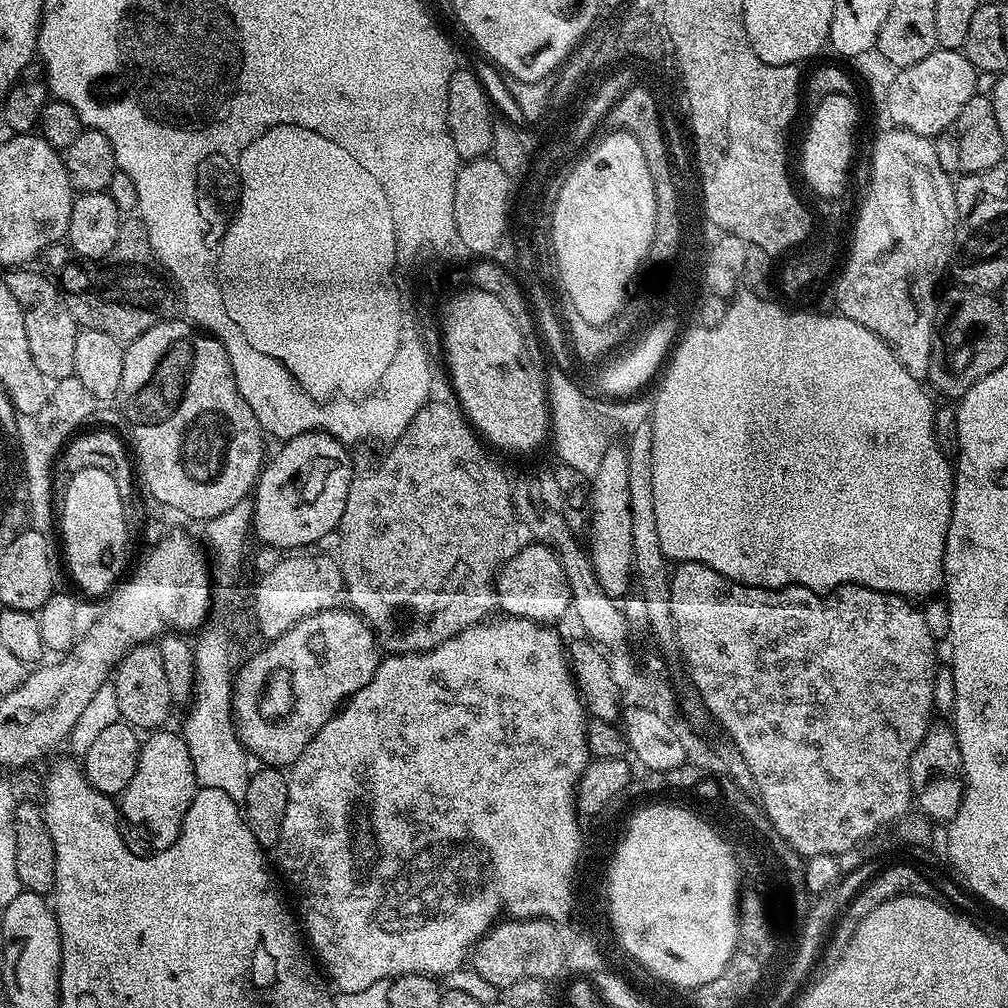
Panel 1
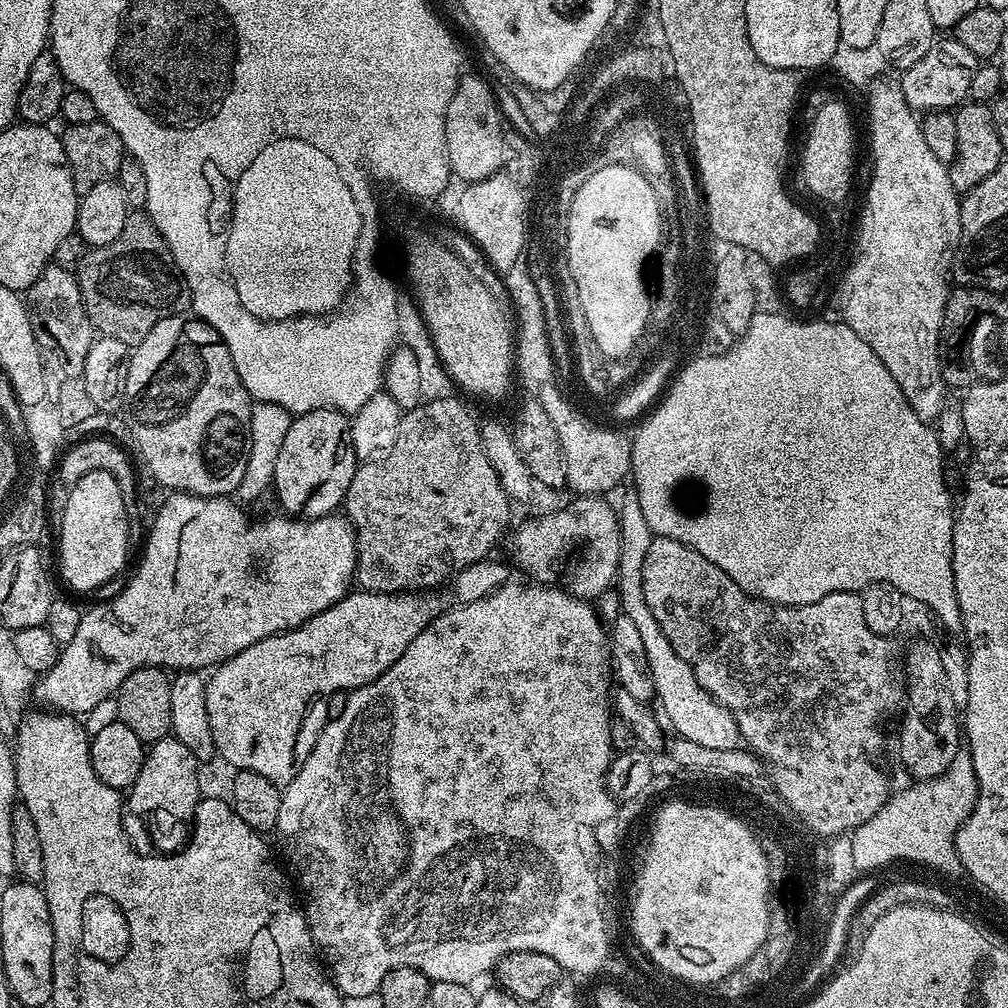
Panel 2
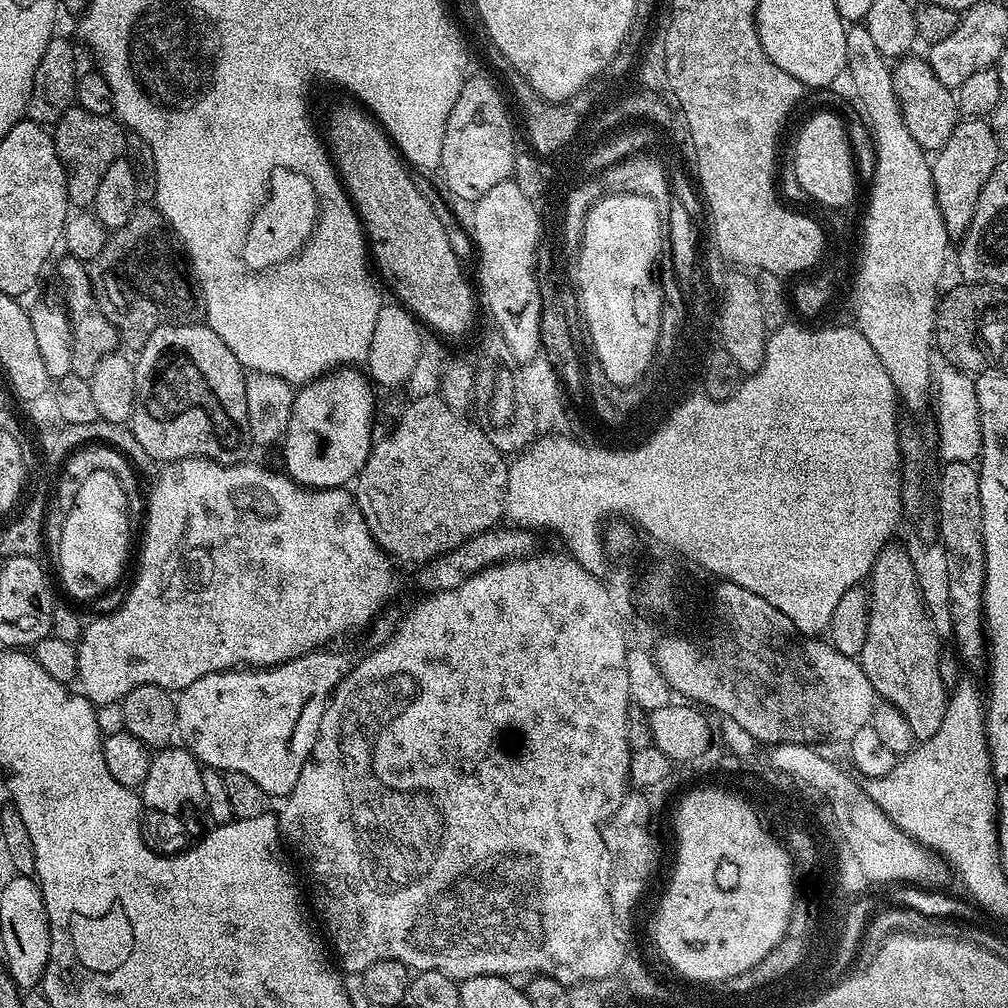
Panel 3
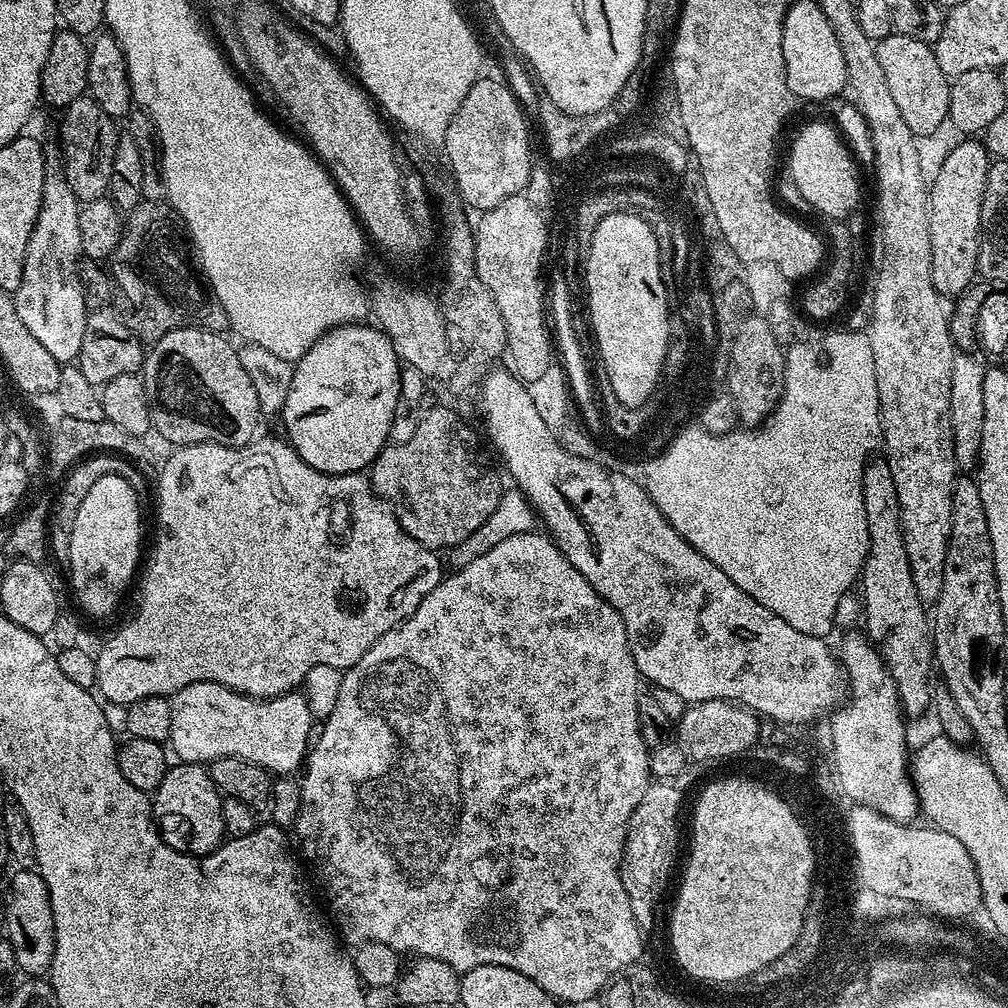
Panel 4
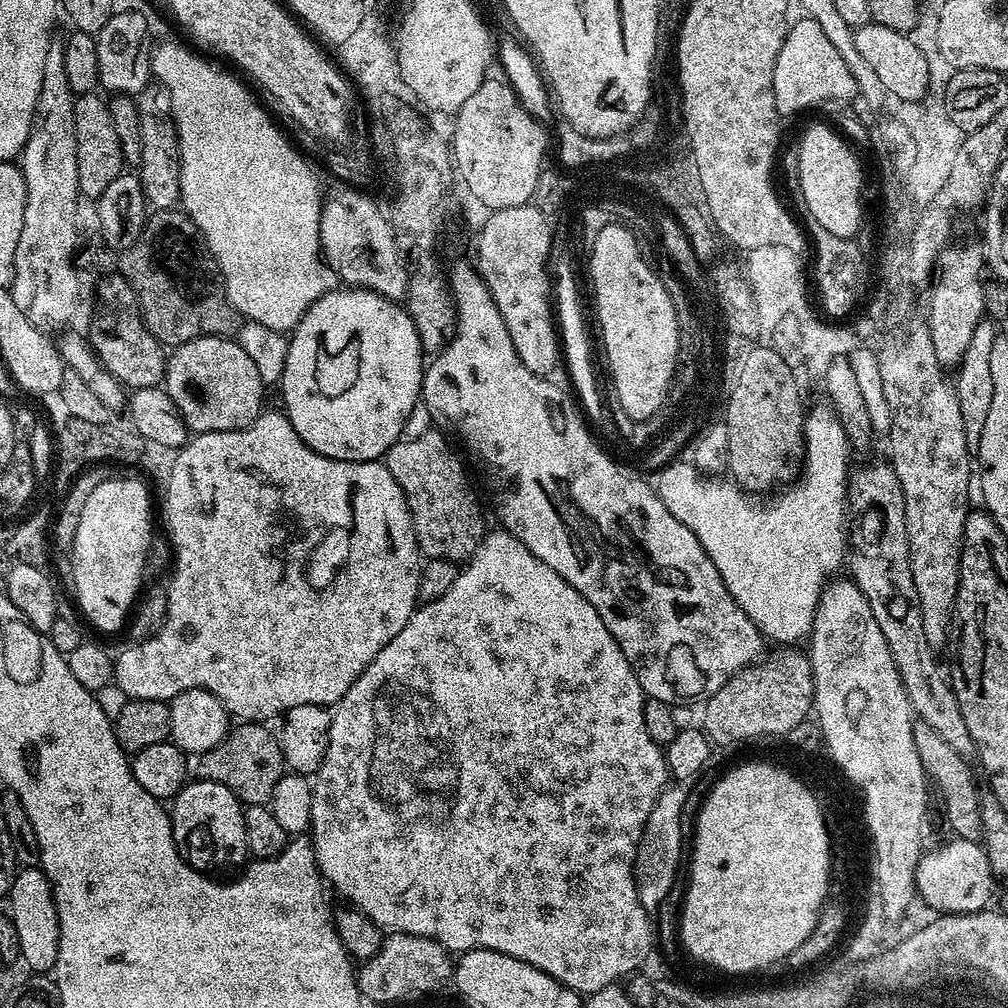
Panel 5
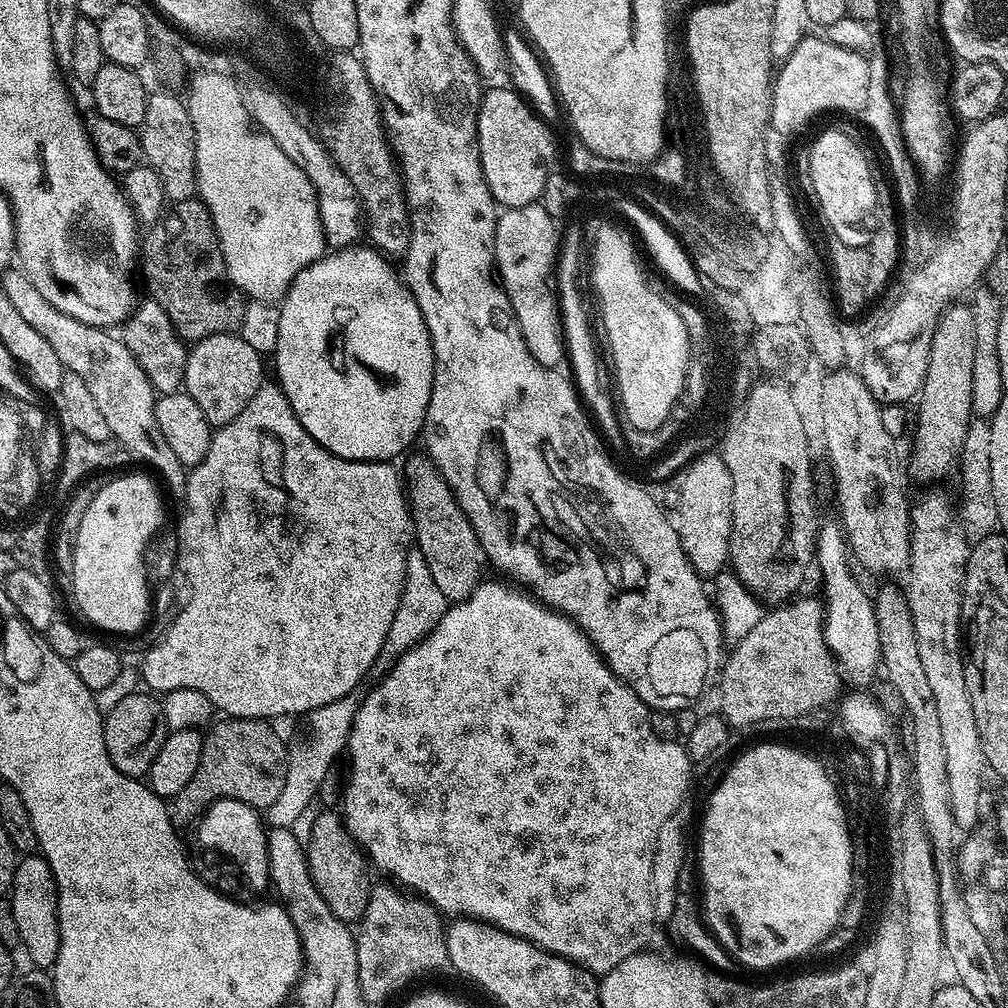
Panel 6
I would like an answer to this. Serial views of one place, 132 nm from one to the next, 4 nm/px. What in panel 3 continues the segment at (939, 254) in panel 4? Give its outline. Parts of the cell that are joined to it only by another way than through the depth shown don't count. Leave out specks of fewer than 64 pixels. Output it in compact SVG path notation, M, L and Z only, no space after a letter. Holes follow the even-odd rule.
M984 118L961 119L954 126L954 134L950 134L950 142L946 142L946 146L935 153L931 161L932 181L949 237L959 238L964 235L974 218L978 194L1001 159L1002 153L992 133L992 125Z

